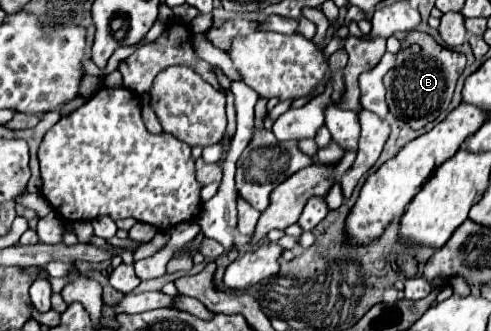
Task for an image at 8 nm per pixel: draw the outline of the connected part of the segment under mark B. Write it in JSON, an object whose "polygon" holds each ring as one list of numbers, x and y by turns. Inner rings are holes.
{"polygon":[[411,30,411,32,409,32,409,34,407,34,407,36,405,36,405,38,403,38,403,42,401,42,401,48,403,48,403,50,399,50,399,52,397,52,397,60,395,60,395,66,393,66,393,68,391,68,391,70,389,70,389,72,387,72,387,74,385,74,385,78,383,78,383,84,385,84,385,88,387,88,387,106,389,106,389,112,391,112,391,114,393,114,393,116,395,116,395,118,397,118,397,120,403,120,403,122,407,122,407,124,409,124,409,126,411,126,411,128,413,128,413,130,421,130,421,128,425,128,425,126,427,126,427,124,437,124,437,122,441,122,441,120,443,120,443,118,445,118,445,116,447,116,447,108,449,108,449,104,451,104,451,98,453,98,453,92,455,92,455,84,457,84,457,78,459,78,459,76,461,76,461,72,463,72,463,70,465,70,465,56,463,56,463,54,457,54,457,52,453,52,453,50,447,50,447,48,443,48,443,46,441,46,441,44,437,44,437,42,435,42,435,40,433,40,433,38,431,38,431,36,429,36,429,34,425,34,425,32,417,32,417,30],[413,44,417,44,417,46,421,46,421,58,419,58,419,54,405,54,405,52,403,52,403,50,405,50,405,48,409,48,409,46,413,46]]}

